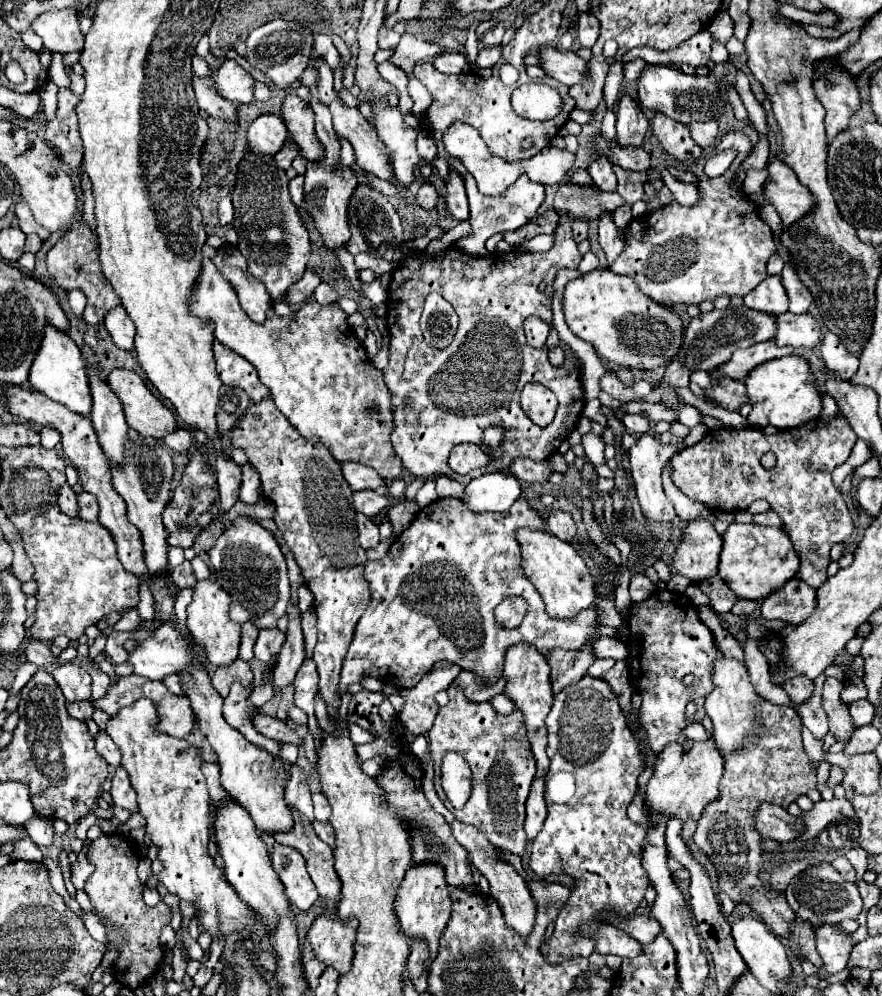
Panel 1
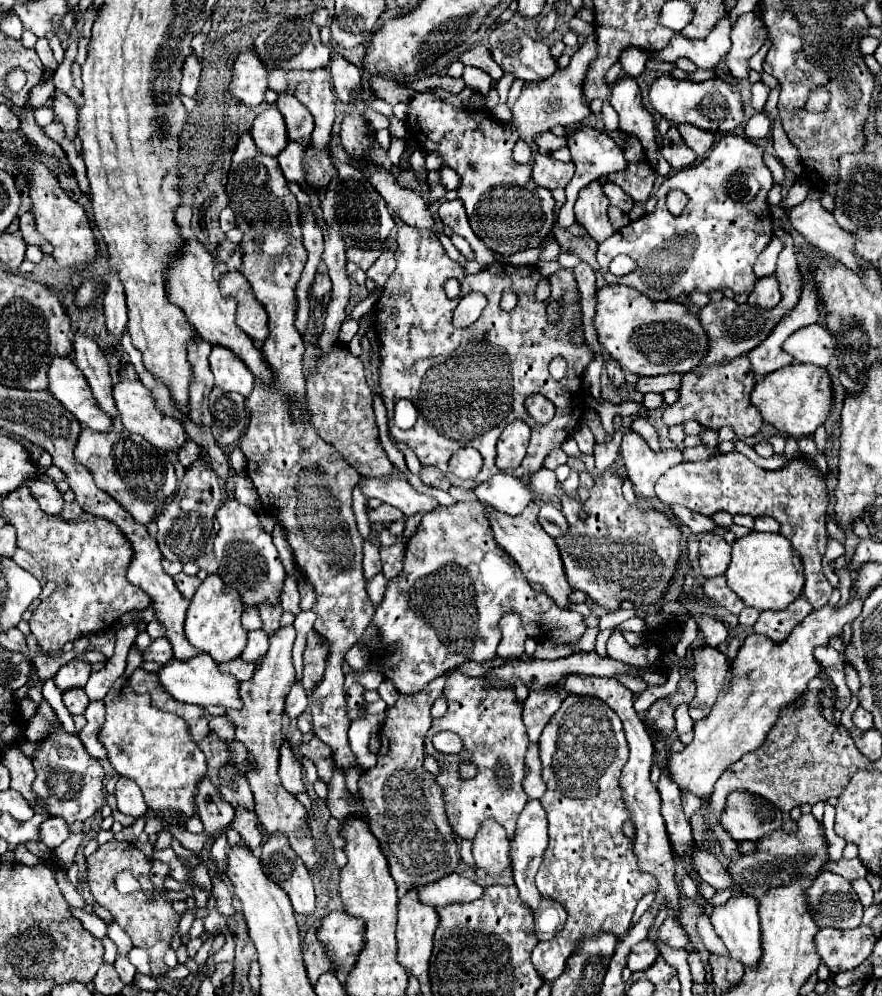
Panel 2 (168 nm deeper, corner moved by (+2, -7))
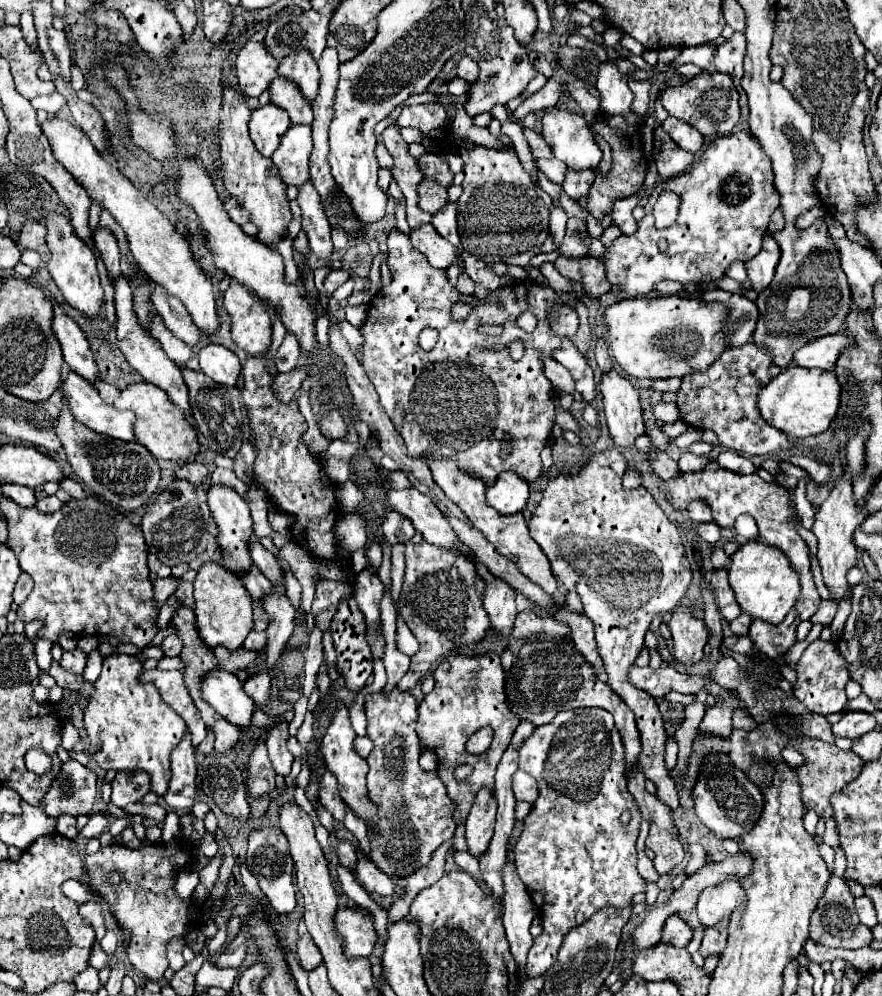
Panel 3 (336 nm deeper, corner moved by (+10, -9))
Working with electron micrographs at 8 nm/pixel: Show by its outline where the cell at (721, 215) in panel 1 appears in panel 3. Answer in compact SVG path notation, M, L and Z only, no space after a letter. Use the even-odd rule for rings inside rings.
M745 131L733 133L729 137L719 137L701 153L701 161L693 163L691 169L655 185L645 205L645 217L637 223L637 231L633 235L619 235L611 243L611 247L605 247L605 255L599 261L605 267L609 283L617 285L621 291L625 291L631 297L653 293L655 285L665 279L679 281L679 283L695 283L695 285L713 283L725 275L731 263L749 261L761 251L761 241L765 237L769 217L777 205L779 205L779 193L773 187L771 159L763 153L755 137ZM663 189L671 189L681 197L681 209L679 209L677 223L661 231L661 229L655 229L655 223L653 223L653 205L657 201L659 191Z

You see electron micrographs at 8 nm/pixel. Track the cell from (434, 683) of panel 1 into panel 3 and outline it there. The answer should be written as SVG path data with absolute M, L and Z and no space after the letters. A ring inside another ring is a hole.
M393 689L385 701L381 693L369 693L365 697L367 711L367 737L373 741L373 751L367 757L369 773L369 797L381 805L381 821L375 827L367 827L371 845L371 859L377 869L389 875L393 881L403 881L417 869L425 867L435 849L449 841L455 833L453 811L455 805L449 799L443 781L437 775L425 773L417 759L421 755L421 743L415 733L417 701L411 693Z

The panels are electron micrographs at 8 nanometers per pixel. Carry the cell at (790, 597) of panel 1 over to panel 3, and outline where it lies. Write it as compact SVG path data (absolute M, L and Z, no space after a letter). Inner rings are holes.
M791 609L787 617L777 625L755 619L749 627L749 637L755 643L755 649L759 653L763 653L769 659L777 659L785 655L785 651L797 641L795 633L797 633L799 621L801 619L797 617L797 609Z

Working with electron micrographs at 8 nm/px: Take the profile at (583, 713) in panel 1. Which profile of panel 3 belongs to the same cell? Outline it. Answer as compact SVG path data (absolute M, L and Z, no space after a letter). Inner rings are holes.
M593 707L561 711L549 725L541 725L533 731L519 749L519 755L519 769L527 771L539 783L539 797L527 815L523 833L513 849L517 873L543 921L543 933L529 949L525 965L525 977L535 979L545 975L553 961L557 961L561 941L573 927L585 923L603 907L629 907L635 893L645 893L647 883L637 873L635 841L641 825L641 813L633 795L627 791L625 749L613 717L605 709ZM623 813L629 813L631 817L627 825L621 823Z

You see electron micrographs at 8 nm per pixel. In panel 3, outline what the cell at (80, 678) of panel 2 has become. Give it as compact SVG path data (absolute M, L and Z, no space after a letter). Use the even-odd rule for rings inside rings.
M75 647L75 649L69 649L69 651L63 653L59 665L65 667L67 671L75 673L75 675L81 675L83 669L85 669L85 659L87 659L87 655L85 655L81 649Z

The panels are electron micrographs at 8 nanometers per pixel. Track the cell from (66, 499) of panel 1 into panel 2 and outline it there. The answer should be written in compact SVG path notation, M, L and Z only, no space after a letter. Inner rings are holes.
M33 479L33 483L29 483L29 491L37 499L39 507L47 515L59 515L61 513L61 509L63 509L63 495L57 491L53 481Z

